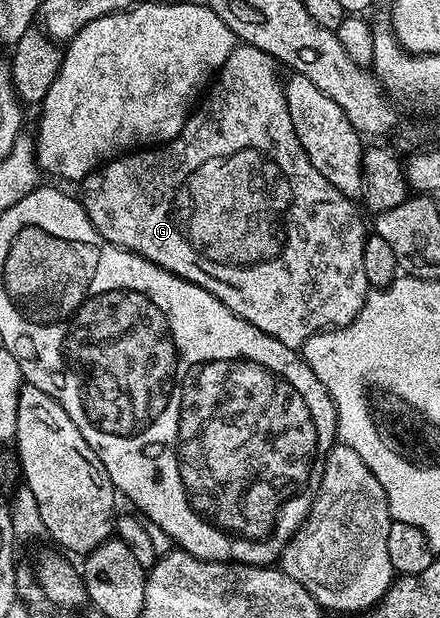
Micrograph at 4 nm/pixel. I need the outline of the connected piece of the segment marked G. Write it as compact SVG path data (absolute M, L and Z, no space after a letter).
M234 46L233 52L217 72L211 86L204 92L203 98L196 104L195 110L190 114L176 139L144 149L134 149L124 155L118 155L116 159L110 159L108 163L100 164L80 180L79 202L85 208L91 225L95 225L95 229L106 243L114 243L117 247L125 248L126 251L142 255L147 261L159 265L172 275L207 289L207 293L223 301L223 305L227 305L231 313L255 325L255 329L275 337L283 345L301 349L312 335L346 327L348 323L355 321L355 317L363 309L365 298L371 290L367 273L363 273L363 245L367 228L361 220L360 213L357 212L356 205L353 204L356 202L339 189L335 189L335 185L331 185L331 181L327 181L327 177L323 177L323 173L319 173L315 165L311 165L303 145L299 145L295 125L287 109L285 88L282 80L277 80L273 67L275 68L274 59L260 51L258 47Z

